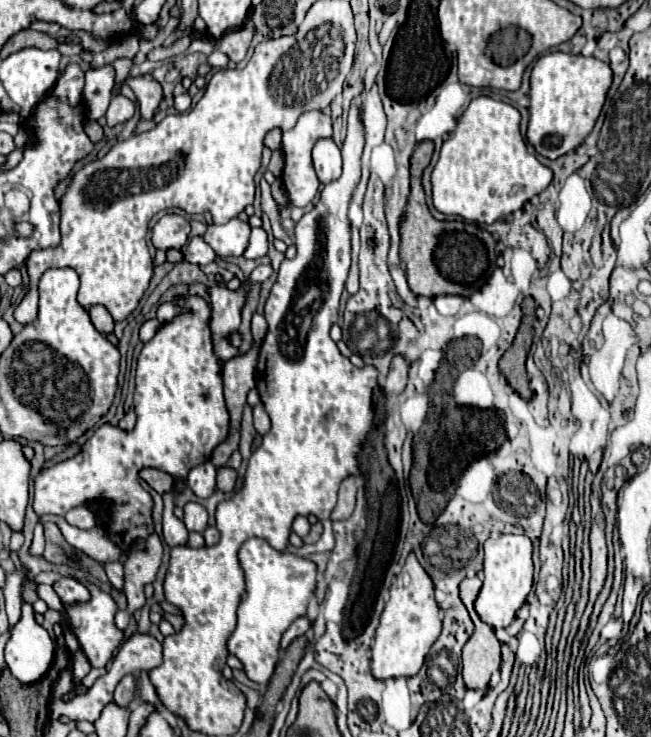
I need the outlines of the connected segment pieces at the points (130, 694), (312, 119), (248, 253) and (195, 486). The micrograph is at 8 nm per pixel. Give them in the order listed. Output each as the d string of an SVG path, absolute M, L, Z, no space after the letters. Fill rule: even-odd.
M126 675L122 677L122 681L118 683L116 691L114 691L114 701L122 707L128 707L130 701L134 699L134 693L136 693L136 683L134 683L134 677L132 675Z
M306 111L304 115L300 115L296 127L290 131L284 131L284 135L282 135L282 153L284 153L284 163L286 163L284 171L282 171L282 181L288 191L290 203L296 207L310 205L318 193L320 181L314 173L310 153L312 153L312 147L316 145L316 141L326 139L326 137L332 137L332 119L330 119L330 115L326 115L322 111Z
M252 227L250 233L250 243L244 251L246 259L258 259L264 257L268 253L268 239L266 239L266 231L262 227Z
M210 461L196 465L188 475L188 487L198 497L210 497L216 489L216 467Z

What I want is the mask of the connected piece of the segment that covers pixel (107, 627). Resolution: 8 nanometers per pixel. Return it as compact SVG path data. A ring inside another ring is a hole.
M86 583L86 587L90 589L92 599L90 599L88 603L80 603L80 605L68 607L68 609L66 609L66 615L68 615L70 629L72 629L74 635L78 637L80 647L82 647L84 655L88 657L90 665L92 665L92 667L104 667L104 665L110 661L114 649L122 643L122 637L124 637L124 635L122 635L120 629L114 627L114 615L116 615L116 603L114 603L114 599L112 599L108 593L100 591L96 585L88 585L88 583Z

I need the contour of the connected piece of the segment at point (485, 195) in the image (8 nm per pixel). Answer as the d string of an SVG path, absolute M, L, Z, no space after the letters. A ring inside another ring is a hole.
M476 97L458 119L458 129L444 141L440 159L432 171L432 199L434 207L446 215L460 215L478 223L494 223L506 215L522 209L526 201L542 193L552 181L552 171L544 167L534 155L526 151L526 143L520 133L520 113L504 103L490 97Z

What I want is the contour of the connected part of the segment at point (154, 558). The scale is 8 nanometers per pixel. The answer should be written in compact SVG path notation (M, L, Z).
M152 533L146 539L144 551L136 551L134 555L128 555L128 559L124 561L124 571L126 571L124 593L128 599L128 611L142 609L142 605L146 603L142 589L146 583L154 581L156 571L160 567L160 559L162 559L162 543L160 537Z

